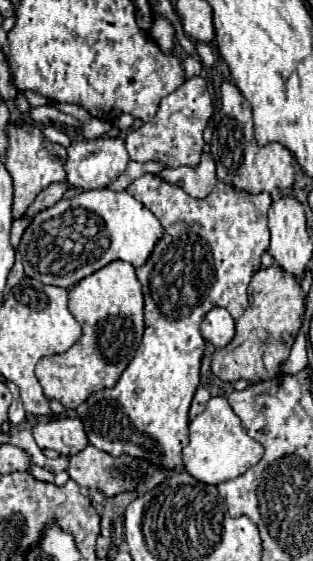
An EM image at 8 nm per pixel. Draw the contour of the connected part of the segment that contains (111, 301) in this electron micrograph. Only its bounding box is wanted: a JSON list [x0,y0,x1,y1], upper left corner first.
[35,260,143,410]

